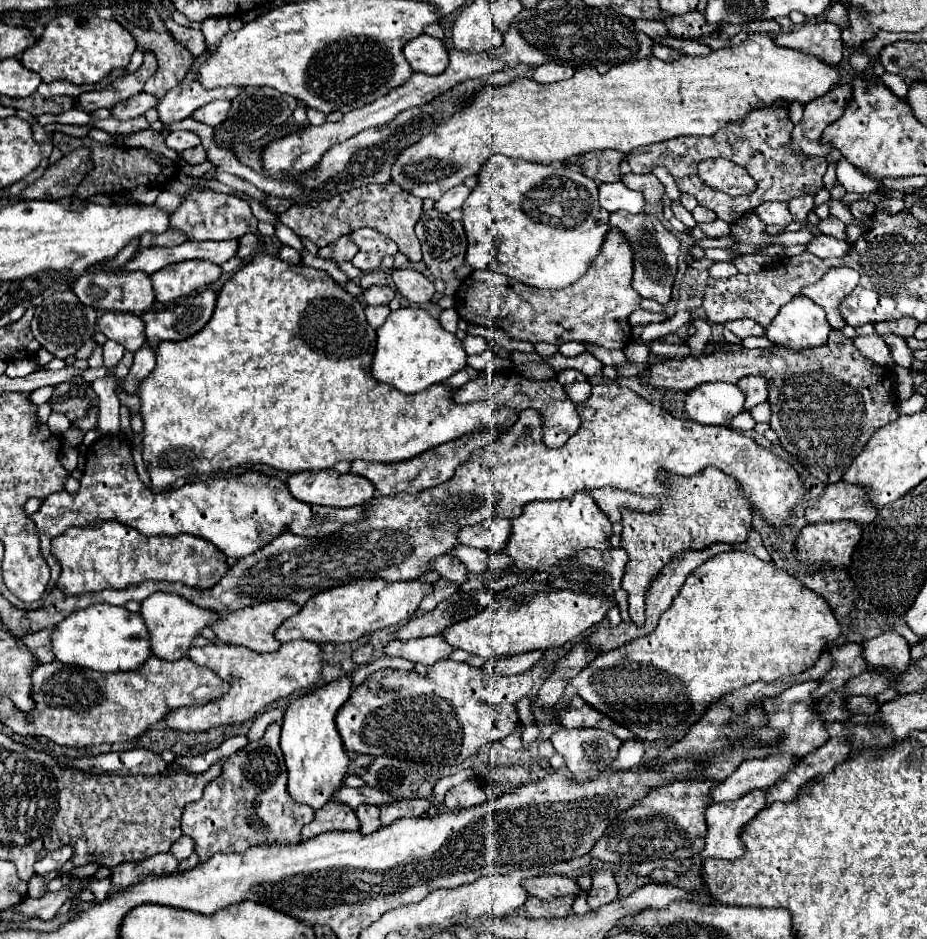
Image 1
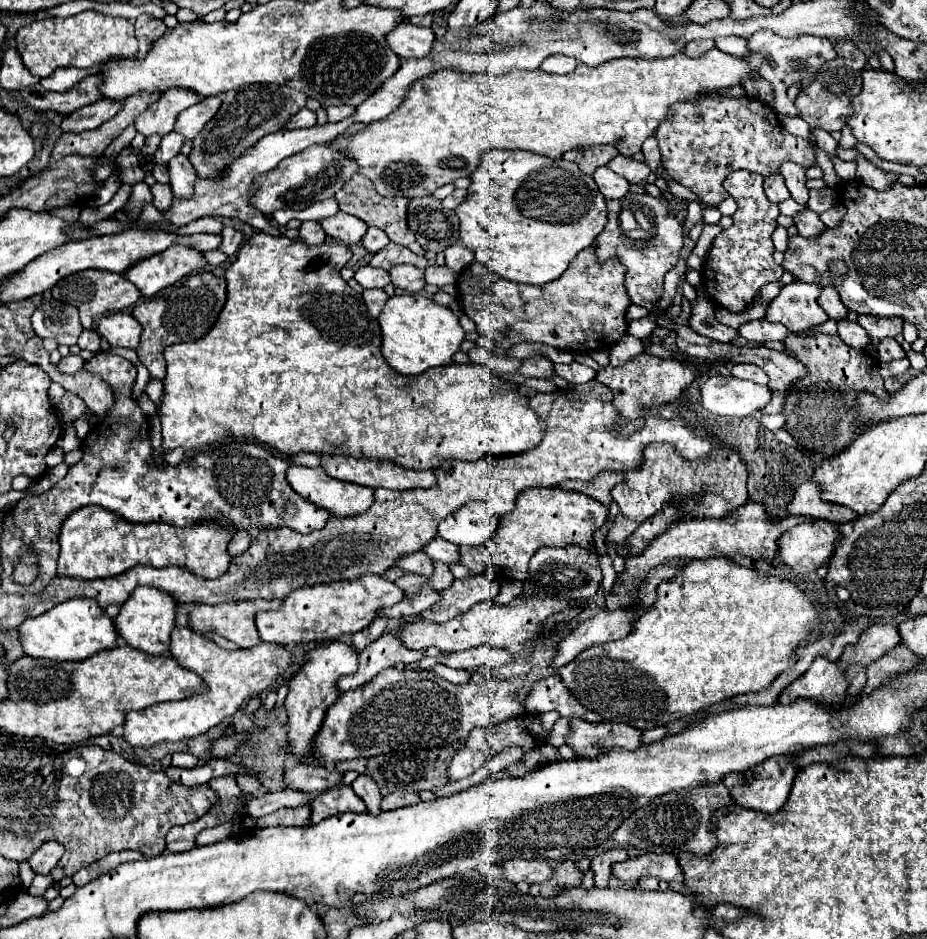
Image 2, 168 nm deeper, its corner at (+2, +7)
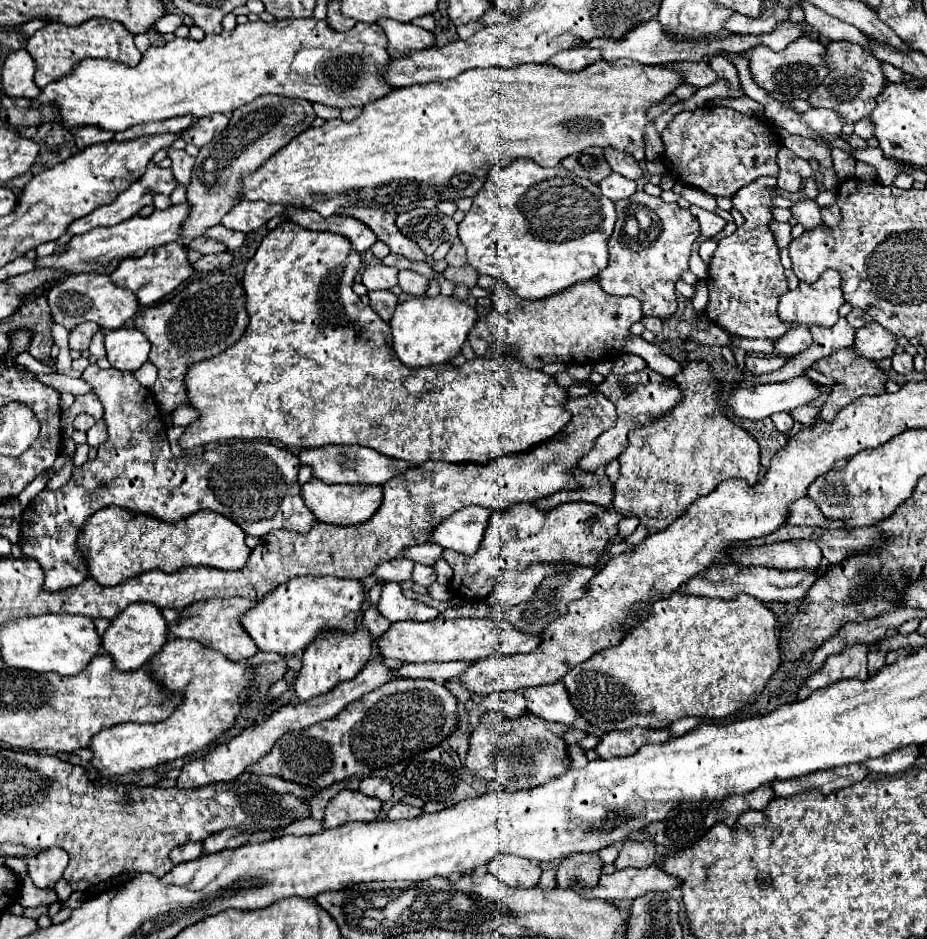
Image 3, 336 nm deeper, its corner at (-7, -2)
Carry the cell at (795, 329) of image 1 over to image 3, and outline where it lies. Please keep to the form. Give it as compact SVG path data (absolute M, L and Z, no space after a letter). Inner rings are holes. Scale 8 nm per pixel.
M825 271L815 283L799 283L797 289L789 289L779 299L779 317L789 323L805 323L805 325L823 325L831 327L839 319L839 307L845 303L841 291L841 275L839 271Z

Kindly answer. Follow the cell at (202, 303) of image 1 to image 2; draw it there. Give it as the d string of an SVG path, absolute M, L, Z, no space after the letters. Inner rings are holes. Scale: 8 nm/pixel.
M200 272L184 280L184 284L174 286L170 294L160 294L150 300L142 300L136 304L132 316L142 324L142 340L136 348L136 354L140 362L148 368L150 376L162 380L166 374L166 362L164 362L164 348L176 342L188 342L202 338L216 322L222 306L226 302L226 280L214 276L212 272Z

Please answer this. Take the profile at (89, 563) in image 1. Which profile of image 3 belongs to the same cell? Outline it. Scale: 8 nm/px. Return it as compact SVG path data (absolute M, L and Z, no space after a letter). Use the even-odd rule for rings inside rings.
M111 505L99 509L87 519L79 543L81 551L87 553L89 575L103 587L119 585L125 579L153 569L173 573L181 567L205 565L223 571L237 571L251 555L251 549L245 545L243 529L215 511L197 511L181 521L167 523Z

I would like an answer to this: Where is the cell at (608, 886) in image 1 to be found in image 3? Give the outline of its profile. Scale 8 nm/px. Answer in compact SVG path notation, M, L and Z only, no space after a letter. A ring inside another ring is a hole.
M627 839L627 841L623 841L623 845L619 849L619 857L615 861L615 867L617 869L625 869L625 867L645 869L651 863L655 863L655 847L647 841L643 843L643 841Z

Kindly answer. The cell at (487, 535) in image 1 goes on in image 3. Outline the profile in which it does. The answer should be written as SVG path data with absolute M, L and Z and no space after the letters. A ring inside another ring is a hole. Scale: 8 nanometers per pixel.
M465 507L463 511L453 513L445 523L439 523L433 529L431 541L443 549L453 549L463 555L475 555L483 533L489 523L489 509L485 507Z

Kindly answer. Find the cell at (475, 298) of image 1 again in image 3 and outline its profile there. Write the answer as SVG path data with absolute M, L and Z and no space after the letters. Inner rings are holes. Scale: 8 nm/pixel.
M481 275L477 285L489 289L493 299L489 315L481 317L467 335L467 341L471 343L477 355L485 355L485 351L489 351L489 347L499 341L511 347L511 351L527 367L541 369L547 363L573 365L573 363L605 361L629 351L643 357L653 371L669 379L681 371L681 365L675 359L661 353L659 347L647 343L641 337L629 335L629 327L643 317L641 303L633 297L607 295L597 279L587 283L577 283L569 291L563 291L561 295L553 295L541 301L521 299L505 283L489 275Z

